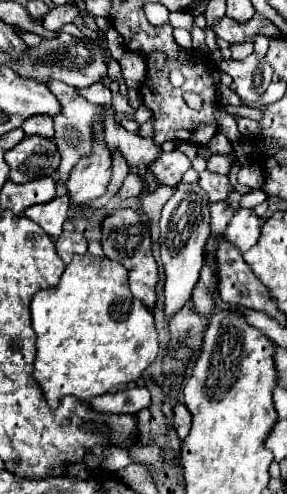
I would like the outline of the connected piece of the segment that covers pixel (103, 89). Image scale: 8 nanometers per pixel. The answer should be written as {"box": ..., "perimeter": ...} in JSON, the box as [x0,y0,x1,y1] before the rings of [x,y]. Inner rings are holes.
{"box":[80,83,112,105],"perimeter":[[[92,83],[92,87],[80,89],[80,95],[84,99],[88,99],[90,103],[98,103],[98,105],[110,105],[112,103],[110,89],[106,85],[102,85],[102,83]]]}

